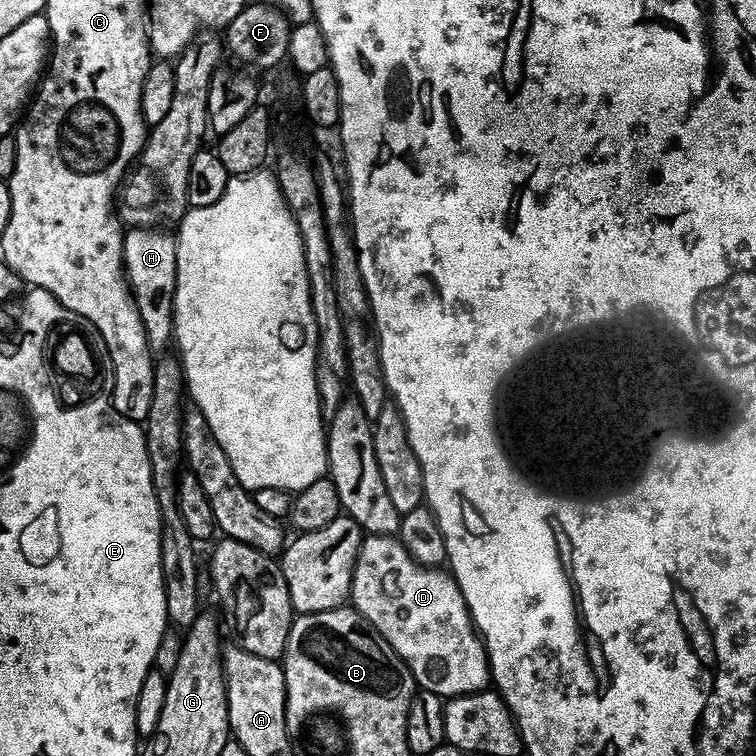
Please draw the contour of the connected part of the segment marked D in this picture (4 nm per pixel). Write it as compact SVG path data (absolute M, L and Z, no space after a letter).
M365 535L361 539L352 575L350 604L372 631L400 655L423 691L433 692L441 698L451 698L482 692L489 687L488 656L483 641L472 625L472 616L468 613L455 578L439 567L418 564L396 536Z

